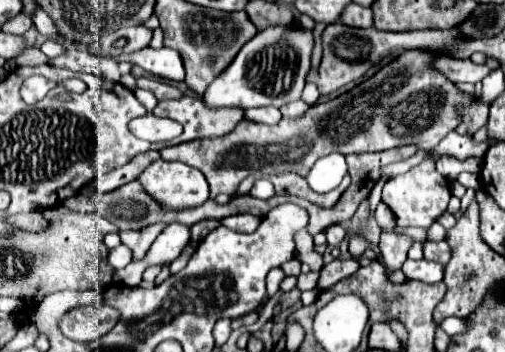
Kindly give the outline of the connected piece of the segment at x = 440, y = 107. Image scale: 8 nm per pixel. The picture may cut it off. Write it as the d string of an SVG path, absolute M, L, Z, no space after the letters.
M405 50L401 52L399 58L395 58L391 64L383 66L373 78L361 82L353 90L323 102L309 106L309 110L297 118L281 118L279 124L259 124L245 120L233 134L227 134L225 138L215 138L215 140L201 140L201 142L185 142L177 144L173 148L163 148L159 150L163 160L179 160L189 166L199 168L211 188L211 198L217 194L235 194L237 186L241 184L243 178L249 174L309 174L313 164L331 152L341 152L341 154L359 154L359 152L379 152L379 150L389 150L395 146L403 144L417 144L421 148L431 148L443 138L443 134L449 134L457 124L459 124L459 106L471 102L471 94L461 92L457 86L453 86L443 74L437 70L429 68L431 60L435 60L431 52L425 54L421 50Z

